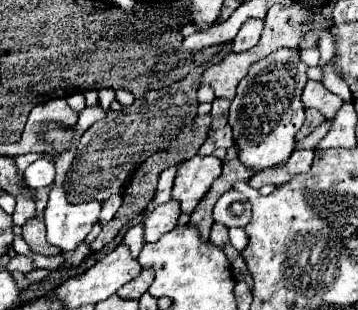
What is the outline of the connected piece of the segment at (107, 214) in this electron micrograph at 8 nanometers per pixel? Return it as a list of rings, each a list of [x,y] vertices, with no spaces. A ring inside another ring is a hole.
[[[110,195],[104,203],[102,203],[102,211],[100,211],[100,219],[96,221],[96,225],[92,227],[92,231],[86,237],[86,243],[92,243],[96,239],[96,235],[102,231],[102,227],[116,215],[118,207],[122,205],[122,197],[120,195]]]

